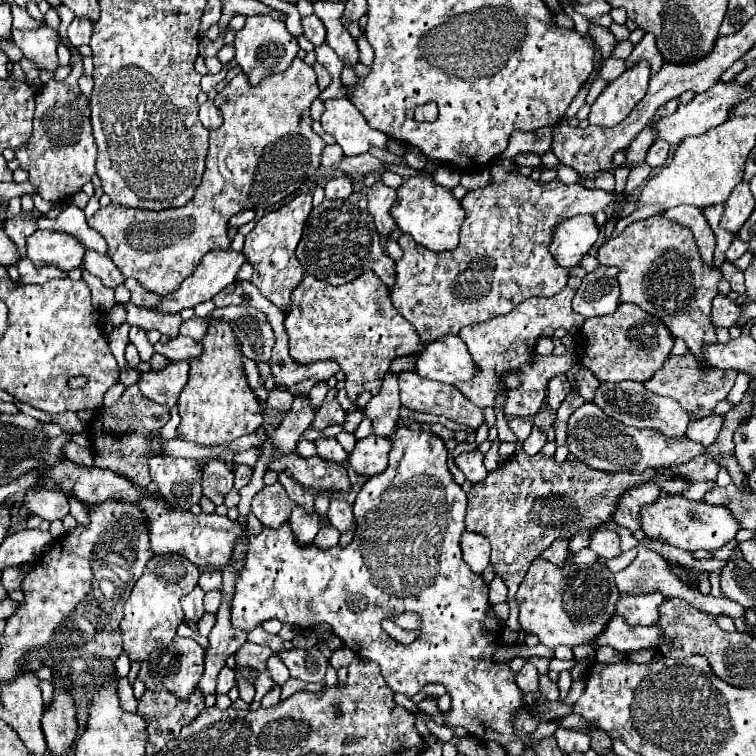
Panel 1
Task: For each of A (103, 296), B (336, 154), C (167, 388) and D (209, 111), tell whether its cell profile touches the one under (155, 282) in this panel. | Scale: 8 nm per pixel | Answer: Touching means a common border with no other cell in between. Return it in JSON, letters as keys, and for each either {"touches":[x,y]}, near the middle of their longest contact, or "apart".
{"A":"apart","B":{"touches":[321,156]},"C":"apart","D":{"touches":[221,117]}}

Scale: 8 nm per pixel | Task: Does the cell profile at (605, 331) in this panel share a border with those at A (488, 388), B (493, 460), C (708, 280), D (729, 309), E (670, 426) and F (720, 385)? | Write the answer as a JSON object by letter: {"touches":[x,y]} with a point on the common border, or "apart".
{"A":{"touches":[581,326]},"B":"apart","C":{"touches":[650,314]},"D":"apart","E":{"touches":[622,380]},"F":{"touches":[657,370]}}

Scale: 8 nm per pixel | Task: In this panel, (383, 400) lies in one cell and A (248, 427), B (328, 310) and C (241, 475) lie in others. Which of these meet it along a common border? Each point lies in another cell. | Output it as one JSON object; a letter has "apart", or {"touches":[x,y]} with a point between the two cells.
{"A":"apart","B":{"touches":[383,380]},"C":"apart"}

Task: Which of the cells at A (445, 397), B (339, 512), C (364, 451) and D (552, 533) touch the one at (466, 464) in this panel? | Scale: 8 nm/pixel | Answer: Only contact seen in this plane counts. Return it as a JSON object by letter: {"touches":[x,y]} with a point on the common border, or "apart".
{"A":"apart","B":"apart","C":"apart","D":{"touches":[480,480]}}

